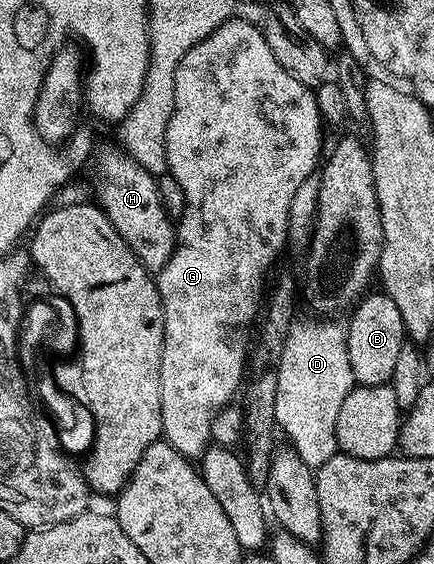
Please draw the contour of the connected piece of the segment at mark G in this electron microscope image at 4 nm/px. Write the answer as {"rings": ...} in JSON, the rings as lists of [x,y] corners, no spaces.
{"rings":[[[241,18],[224,21],[211,36],[204,38],[196,46],[192,46],[188,54],[184,54],[176,70],[174,109],[172,118],[168,122],[166,135],[166,167],[170,175],[174,176],[176,182],[180,184],[186,205],[182,216],[176,220],[174,256],[168,258],[165,266],[157,272],[156,283],[164,310],[164,342],[160,362],[162,436],[182,456],[201,457],[211,443],[210,431],[215,414],[233,401],[230,399],[233,398],[237,388],[239,391],[243,387],[248,345],[252,339],[250,331],[254,318],[258,315],[258,305],[262,302],[263,284],[267,279],[266,271],[273,266],[274,259],[282,252],[282,247],[288,244],[292,197],[296,195],[296,190],[300,190],[300,182],[315,175],[319,167],[320,157],[323,155],[322,130],[324,130],[324,123],[321,112],[317,108],[315,93],[308,86],[296,82],[296,78],[292,78],[292,74],[288,74],[288,70],[284,70],[284,66],[276,62],[276,54],[272,54],[266,41],[266,33],[257,23]]]}

